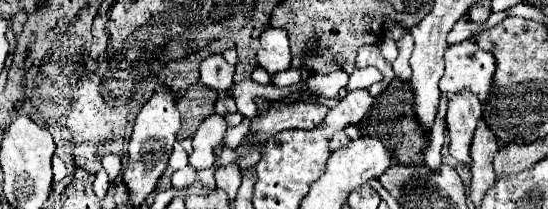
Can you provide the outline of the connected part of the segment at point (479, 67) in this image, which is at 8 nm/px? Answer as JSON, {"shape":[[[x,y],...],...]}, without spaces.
{"shape":[[[462,41],[446,49],[446,71],[440,79],[442,93],[458,93],[470,89],[484,103],[490,95],[494,77],[494,57],[488,51],[478,49],[472,41]]]}

